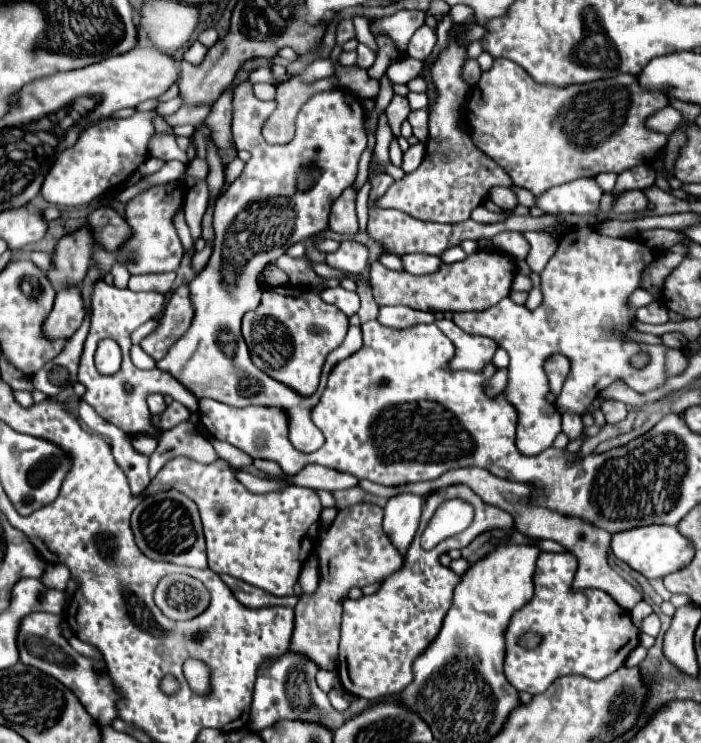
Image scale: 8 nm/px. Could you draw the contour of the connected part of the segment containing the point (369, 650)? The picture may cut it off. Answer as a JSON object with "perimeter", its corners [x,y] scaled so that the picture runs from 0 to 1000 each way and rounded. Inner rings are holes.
{"perimeter":[[[658,651],[638,654],[603,668],[601,705],[578,746],[575,762],[566,770],[561,770],[552,781],[546,781],[544,791],[535,799],[515,802],[512,808],[495,805],[489,810],[486,880],[481,896],[481,907],[486,913],[489,926],[504,937],[515,937],[526,942],[569,934],[589,915],[589,902],[586,902],[589,888],[626,853],[629,837],[643,816],[646,794],[658,781],[646,767],[629,762],[626,748],[646,738],[663,738],[683,719],[695,713],[726,713],[732,705],[735,700],[729,700],[726,689],[718,689],[715,684],[706,684],[700,678],[689,678],[689,673],[683,673],[683,668],[672,657]],[[641,670],[669,673],[678,684],[678,700],[663,716],[632,727],[618,740],[603,740],[598,735],[598,724],[609,703],[615,700],[618,689],[623,686],[623,681]]]}

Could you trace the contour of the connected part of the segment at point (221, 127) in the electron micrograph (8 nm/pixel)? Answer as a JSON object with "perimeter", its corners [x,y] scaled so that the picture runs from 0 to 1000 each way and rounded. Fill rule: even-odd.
{"perimeter":[[[327,121],[312,129],[312,135],[304,140],[301,153],[292,162],[292,170],[301,175],[301,183],[310,199],[338,205],[330,183],[330,132],[332,132],[332,124]]]}

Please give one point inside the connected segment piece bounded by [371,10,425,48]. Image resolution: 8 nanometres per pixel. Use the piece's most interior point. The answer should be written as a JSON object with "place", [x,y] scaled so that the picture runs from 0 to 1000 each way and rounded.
{"place":[572,35]}

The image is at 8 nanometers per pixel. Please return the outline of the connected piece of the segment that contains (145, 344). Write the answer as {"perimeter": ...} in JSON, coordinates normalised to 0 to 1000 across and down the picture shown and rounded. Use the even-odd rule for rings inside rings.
{"perimeter":[[[258,382],[244,398],[227,441],[201,460],[201,468],[221,485],[230,485],[238,471],[267,447],[272,439],[272,425],[278,425],[278,417],[272,415],[270,382]]]}

